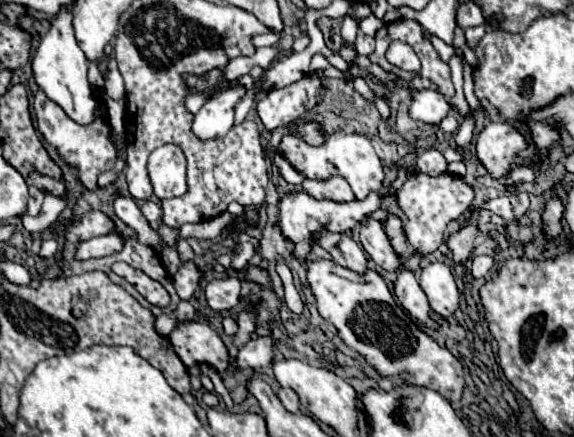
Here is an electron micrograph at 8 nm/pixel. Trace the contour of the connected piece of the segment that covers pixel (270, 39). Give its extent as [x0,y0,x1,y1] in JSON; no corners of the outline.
[250,32,278,48]

